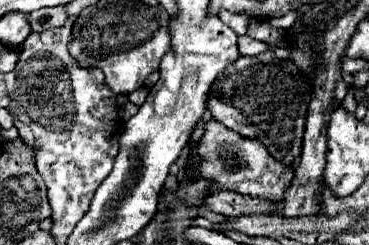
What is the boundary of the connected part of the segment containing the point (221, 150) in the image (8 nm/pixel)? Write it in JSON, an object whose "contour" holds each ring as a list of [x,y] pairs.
{"contour":[[[217,120],[205,122],[205,132],[199,142],[199,156],[205,160],[195,168],[197,176],[215,180],[215,190],[235,190],[239,194],[269,198],[269,200],[283,200],[285,190],[293,180],[293,168],[283,168],[269,152],[259,144],[259,140],[245,140],[237,132],[223,128]]]}

